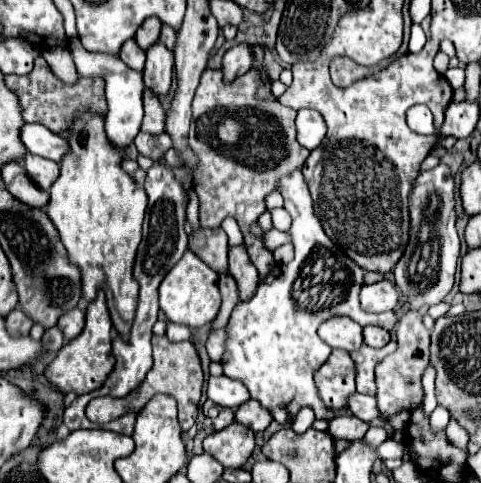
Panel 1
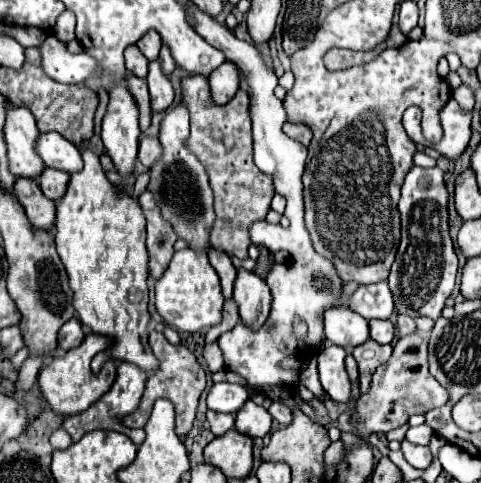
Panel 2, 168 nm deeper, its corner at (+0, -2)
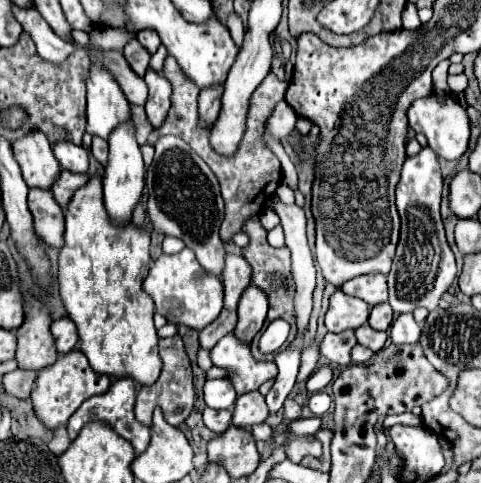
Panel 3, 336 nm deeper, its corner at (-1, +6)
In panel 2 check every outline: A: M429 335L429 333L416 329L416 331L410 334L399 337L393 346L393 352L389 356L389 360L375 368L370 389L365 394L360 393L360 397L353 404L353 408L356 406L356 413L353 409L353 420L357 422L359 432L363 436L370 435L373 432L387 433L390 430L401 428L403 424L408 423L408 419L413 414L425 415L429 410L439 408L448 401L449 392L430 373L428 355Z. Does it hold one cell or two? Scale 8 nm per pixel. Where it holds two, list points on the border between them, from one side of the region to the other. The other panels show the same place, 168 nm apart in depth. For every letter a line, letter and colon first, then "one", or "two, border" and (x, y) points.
A: one

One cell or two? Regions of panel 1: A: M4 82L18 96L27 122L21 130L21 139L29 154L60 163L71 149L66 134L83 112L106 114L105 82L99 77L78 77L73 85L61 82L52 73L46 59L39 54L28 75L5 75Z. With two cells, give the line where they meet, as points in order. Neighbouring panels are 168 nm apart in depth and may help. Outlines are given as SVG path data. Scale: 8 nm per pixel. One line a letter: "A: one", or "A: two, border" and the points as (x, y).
A: two, border (27, 123), (41, 123), (56, 133), (65, 134)

